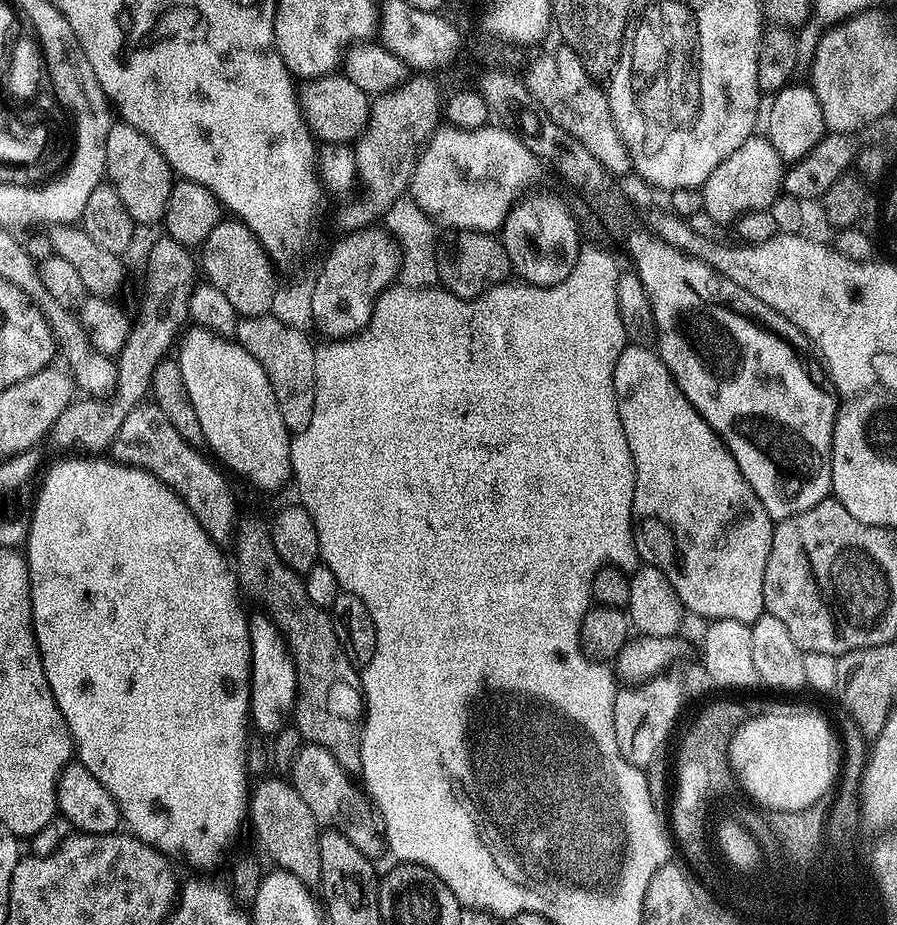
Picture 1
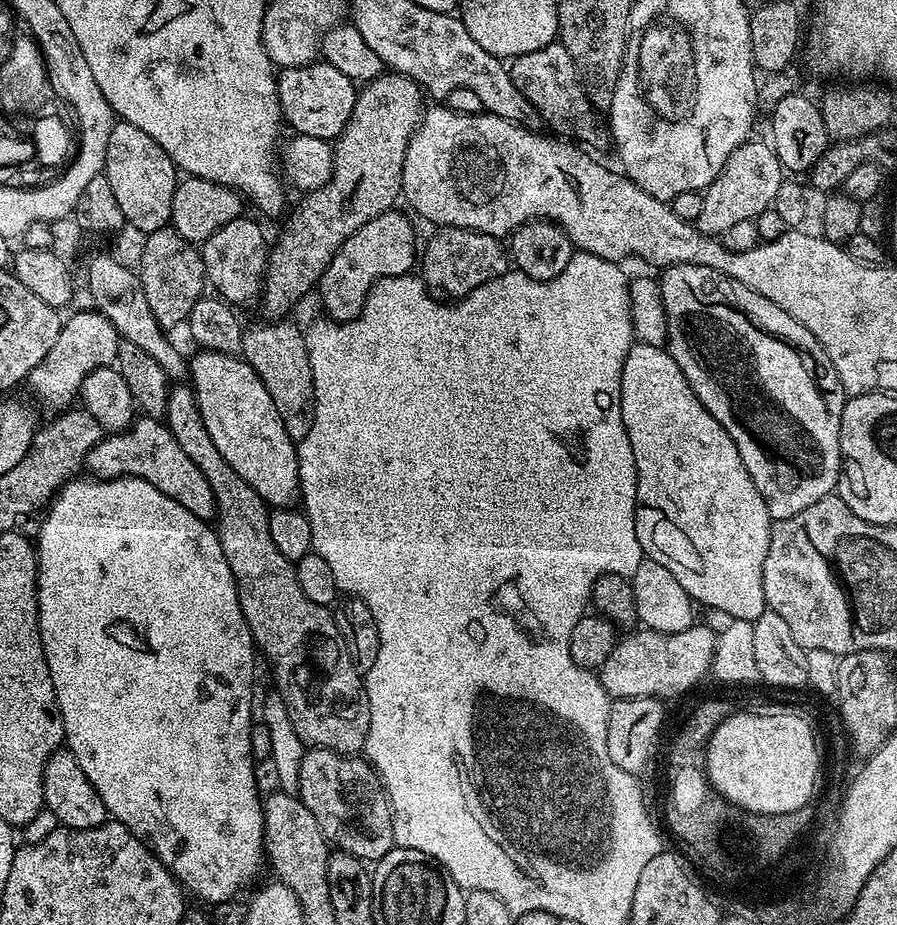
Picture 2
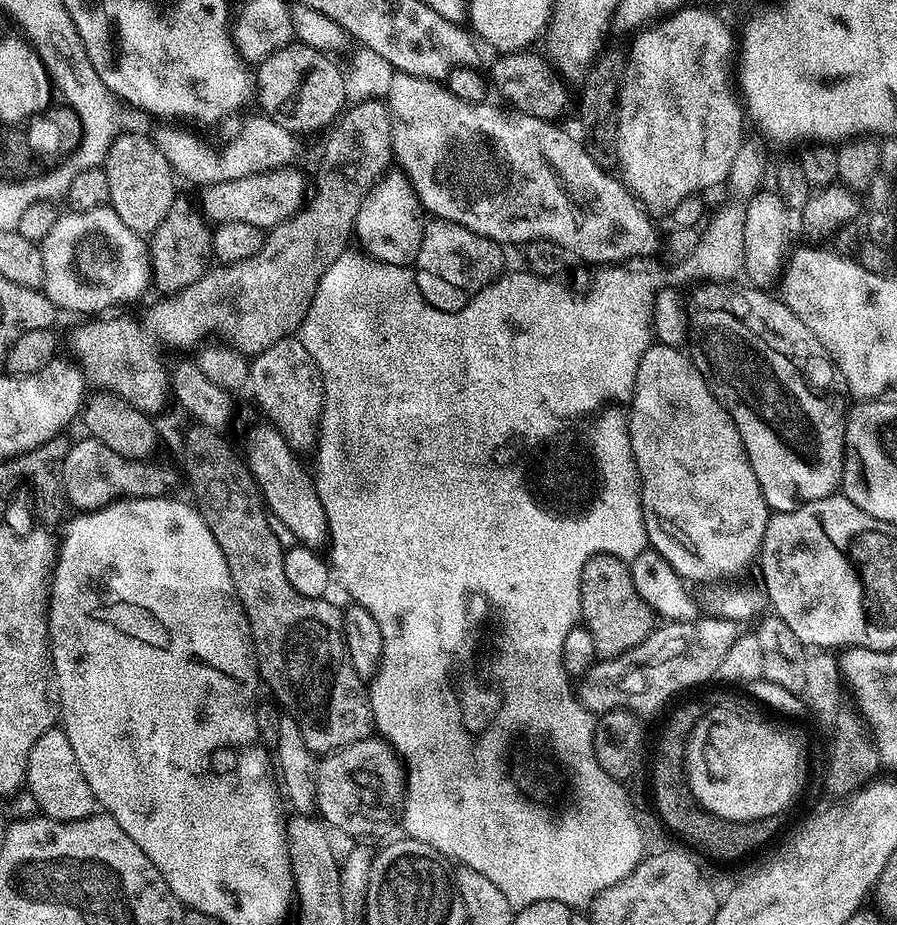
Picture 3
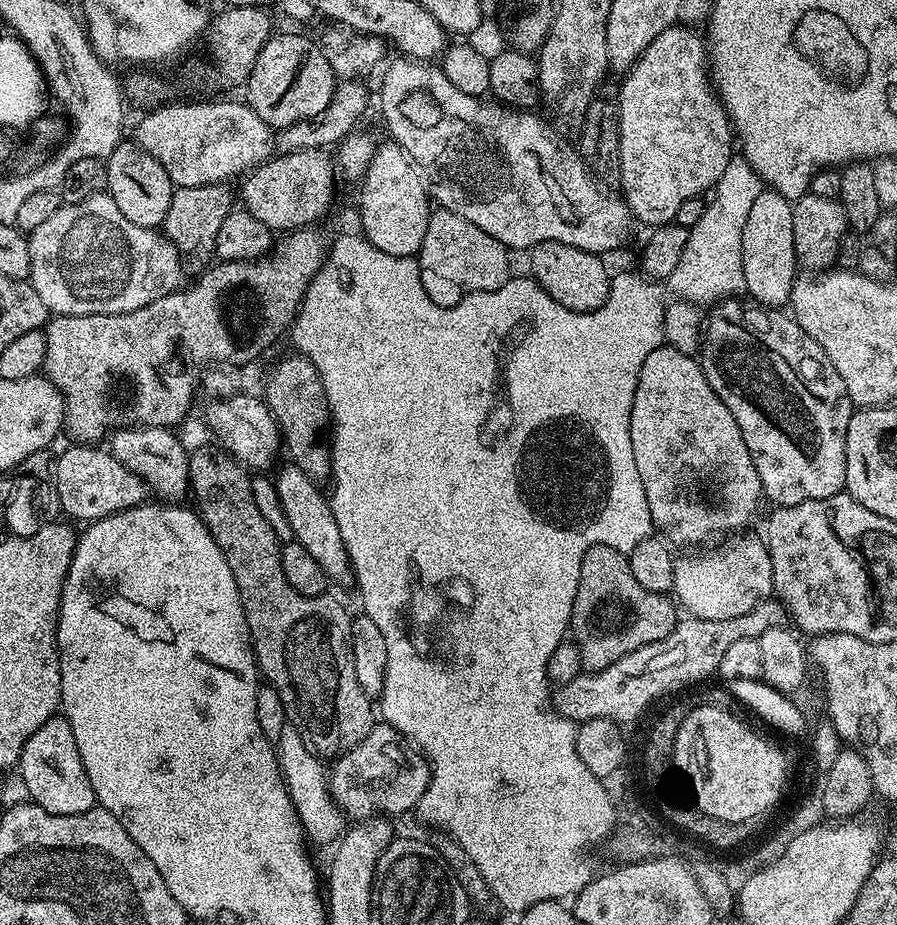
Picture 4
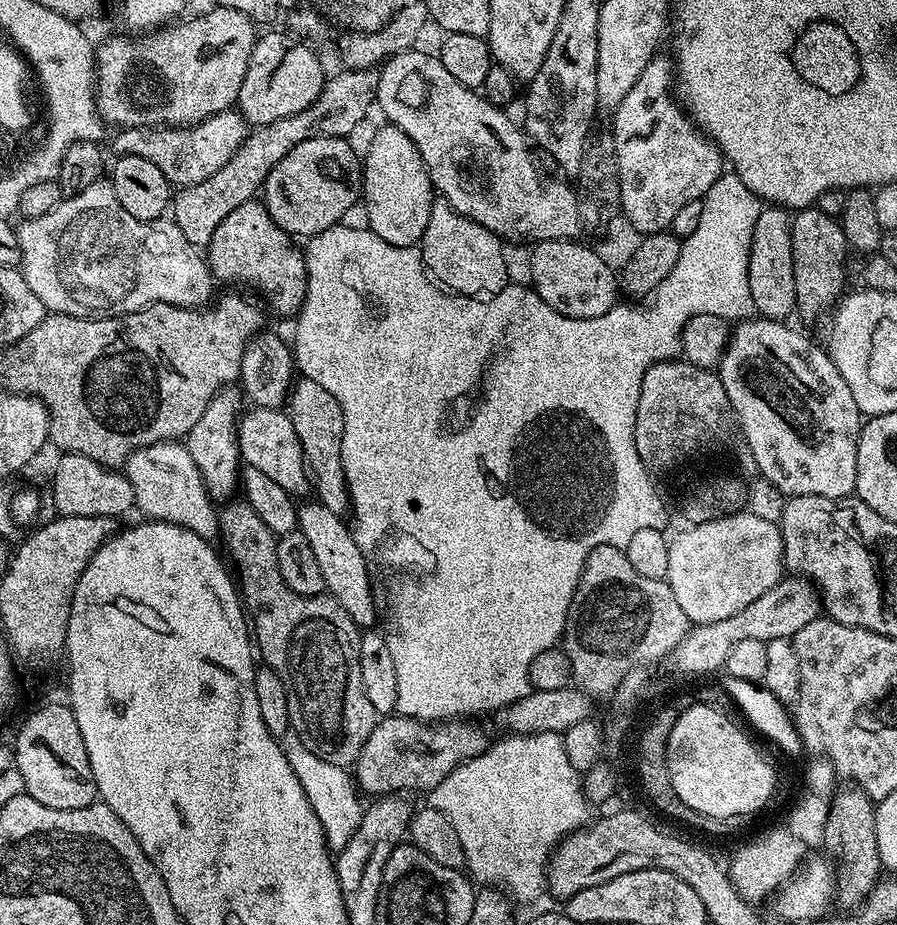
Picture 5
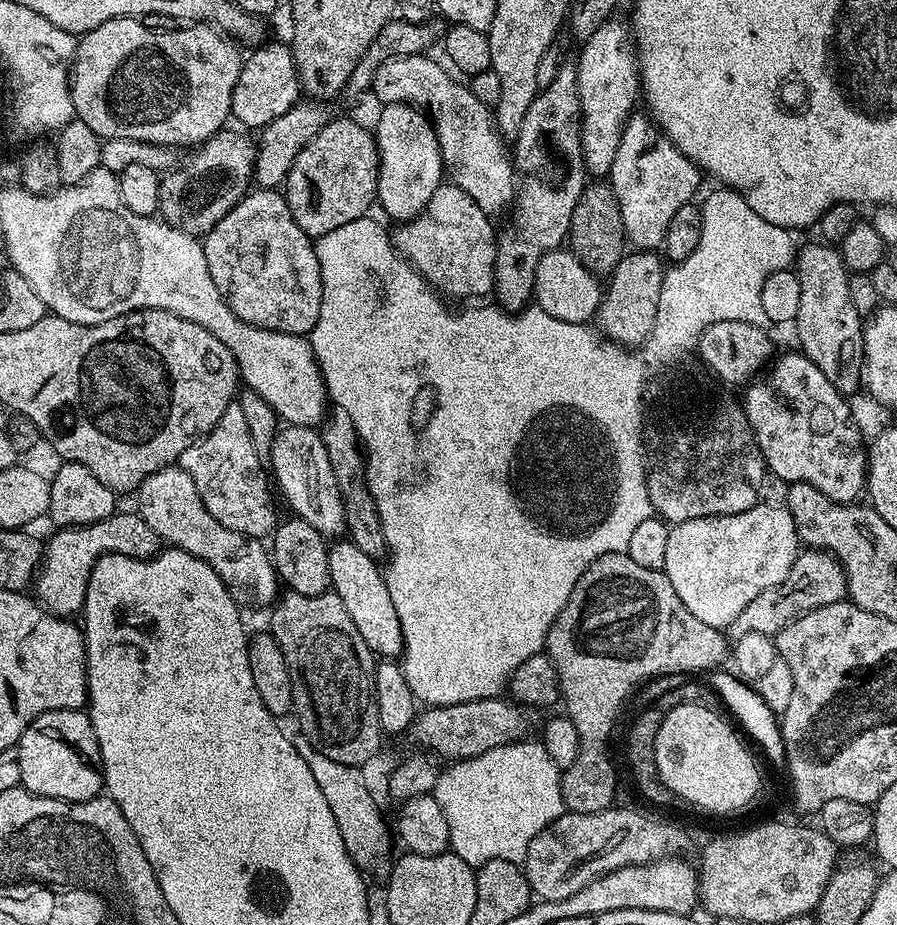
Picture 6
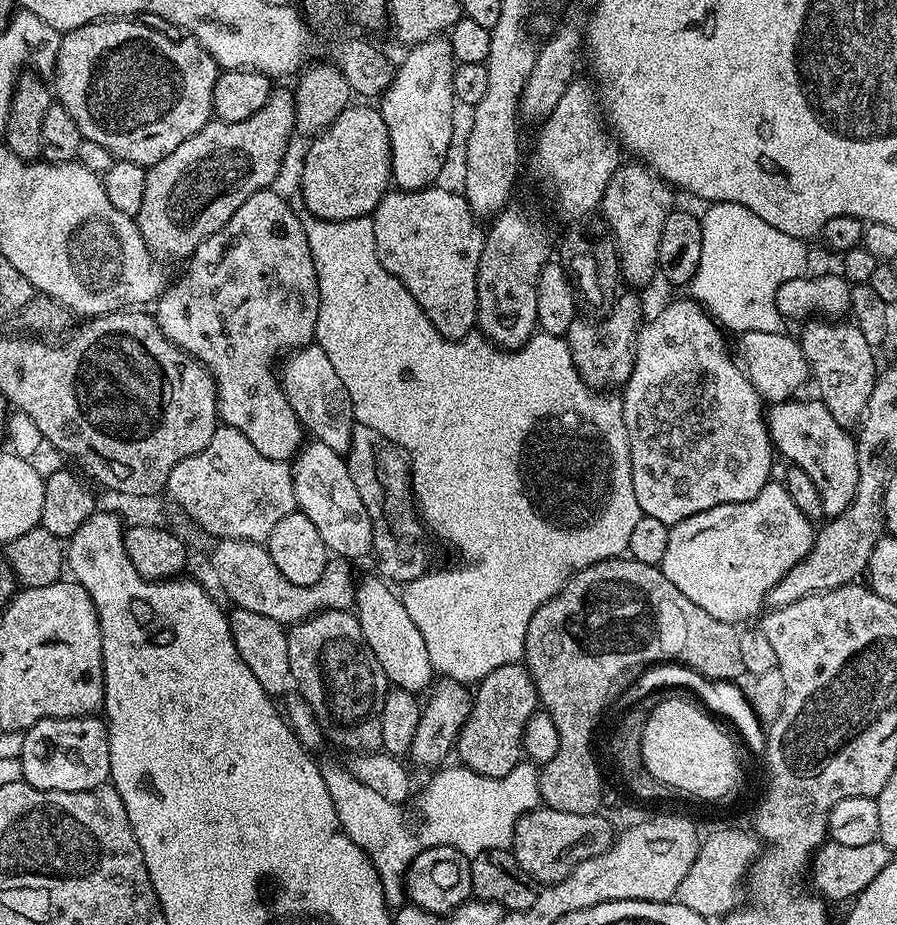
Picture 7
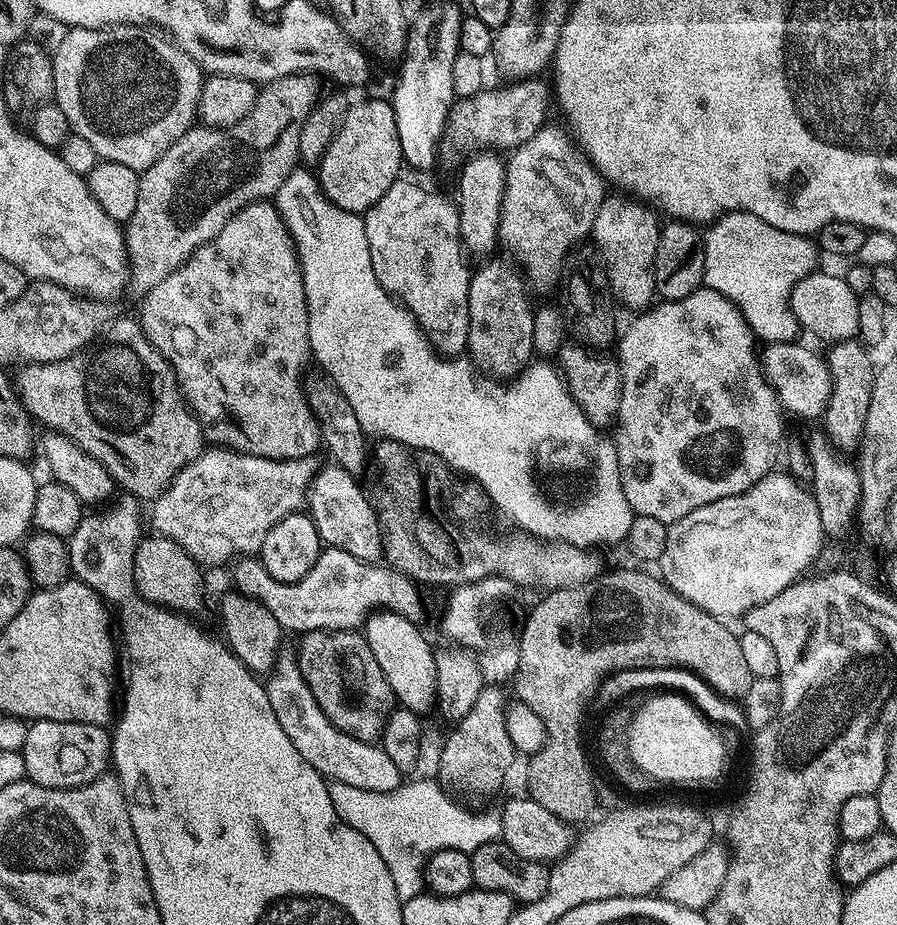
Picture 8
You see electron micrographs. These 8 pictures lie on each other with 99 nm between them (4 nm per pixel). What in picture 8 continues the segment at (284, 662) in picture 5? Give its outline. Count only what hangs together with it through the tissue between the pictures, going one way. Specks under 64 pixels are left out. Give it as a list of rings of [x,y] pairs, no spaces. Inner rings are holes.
[[[349,630],[305,632],[299,640],[300,673],[306,678],[306,686],[310,686],[310,694],[318,698],[318,706],[322,706],[326,718],[330,718],[340,732],[350,734],[350,738],[358,738],[367,744],[379,741],[397,702],[367,638],[359,631]]]

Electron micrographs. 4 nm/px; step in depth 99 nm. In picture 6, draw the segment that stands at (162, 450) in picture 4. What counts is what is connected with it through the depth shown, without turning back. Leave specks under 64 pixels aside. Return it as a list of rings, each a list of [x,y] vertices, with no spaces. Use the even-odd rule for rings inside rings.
[[[169,466],[150,474],[136,489],[134,499],[135,511],[159,534],[161,541],[206,562],[206,566],[210,566],[210,570],[222,578],[222,586],[226,586],[236,604],[245,609],[267,609],[277,599],[282,584],[276,567],[272,565],[269,549],[265,545],[263,548],[259,539],[243,536],[222,526],[222,522],[218,522],[218,518],[206,510],[198,494],[198,486],[194,486],[194,478],[190,478],[186,470]]]

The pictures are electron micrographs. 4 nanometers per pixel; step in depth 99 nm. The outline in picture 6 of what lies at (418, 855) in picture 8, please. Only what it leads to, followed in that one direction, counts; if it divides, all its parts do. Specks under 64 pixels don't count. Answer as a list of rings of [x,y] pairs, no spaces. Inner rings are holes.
[[[302,734],[291,737],[291,742],[304,756],[304,761],[310,766],[314,780],[325,795],[330,810],[334,813],[334,822],[338,822],[338,830],[342,834],[343,845],[347,854],[361,871],[382,866],[386,862],[390,850],[392,834],[369,790],[362,782],[361,769],[357,765],[334,762],[316,750],[314,745]],[[517,742],[503,754],[488,754],[482,762],[465,763],[465,776],[445,775],[442,786],[435,789],[438,806],[442,806],[442,814],[446,814],[451,851],[461,856],[467,864],[479,866],[491,860],[520,864],[526,858],[526,850],[532,839],[564,815],[566,809],[560,785],[562,770],[550,762],[550,754],[546,754],[543,743],[532,743]]]

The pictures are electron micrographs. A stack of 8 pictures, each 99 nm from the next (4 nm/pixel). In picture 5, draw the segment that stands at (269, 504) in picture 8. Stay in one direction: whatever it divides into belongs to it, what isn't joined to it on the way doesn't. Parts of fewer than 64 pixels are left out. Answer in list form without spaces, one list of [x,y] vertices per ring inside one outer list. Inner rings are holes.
[[[239,387],[221,388],[212,395],[210,406],[202,414],[202,418],[194,422],[194,426],[186,437],[186,447],[190,458],[194,458],[194,466],[198,466],[206,490],[216,502],[224,502],[220,500],[238,492],[238,485],[241,483],[242,461],[238,439],[238,421],[242,415],[240,400],[242,401],[242,392]]]

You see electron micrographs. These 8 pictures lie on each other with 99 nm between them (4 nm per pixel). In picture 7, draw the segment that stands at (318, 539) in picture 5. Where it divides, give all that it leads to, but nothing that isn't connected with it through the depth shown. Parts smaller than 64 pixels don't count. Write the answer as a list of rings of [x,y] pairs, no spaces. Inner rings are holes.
[[[376,574],[371,575],[356,584],[354,597],[354,615],[360,621],[364,641],[370,646],[374,658],[378,658],[378,666],[382,666],[389,685],[420,694],[420,691],[424,687],[425,691],[434,680],[426,642],[422,642],[422,634],[418,626],[414,626],[414,618],[406,614],[403,599],[397,593],[395,596],[391,592],[393,589],[389,581]]]

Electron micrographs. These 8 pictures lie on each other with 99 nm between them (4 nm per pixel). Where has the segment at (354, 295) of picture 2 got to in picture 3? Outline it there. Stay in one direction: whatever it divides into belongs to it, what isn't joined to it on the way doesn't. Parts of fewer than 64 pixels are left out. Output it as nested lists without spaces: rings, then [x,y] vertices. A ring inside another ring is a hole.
[[[390,170],[364,199],[356,219],[354,236],[357,241],[360,239],[359,247],[373,260],[380,260],[383,264],[412,266],[422,246],[425,223],[426,213],[420,206],[414,186],[403,172]]]

